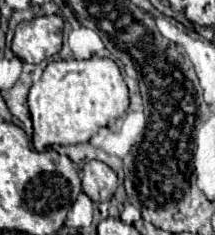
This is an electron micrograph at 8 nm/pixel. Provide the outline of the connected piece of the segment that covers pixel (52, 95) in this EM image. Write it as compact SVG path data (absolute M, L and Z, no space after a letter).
M91 57L87 61L53 61L41 79L29 90L29 111L33 119L33 147L37 151L57 145L87 143L101 127L121 117L129 107L125 79L111 59Z

